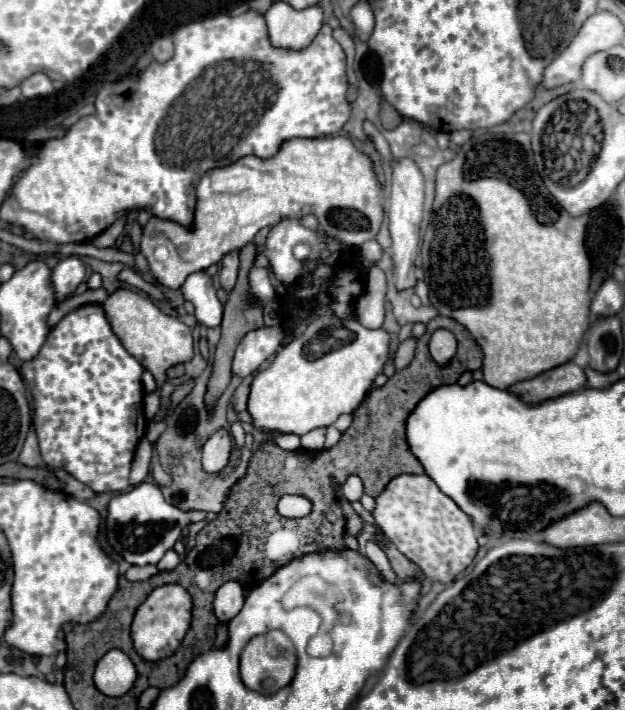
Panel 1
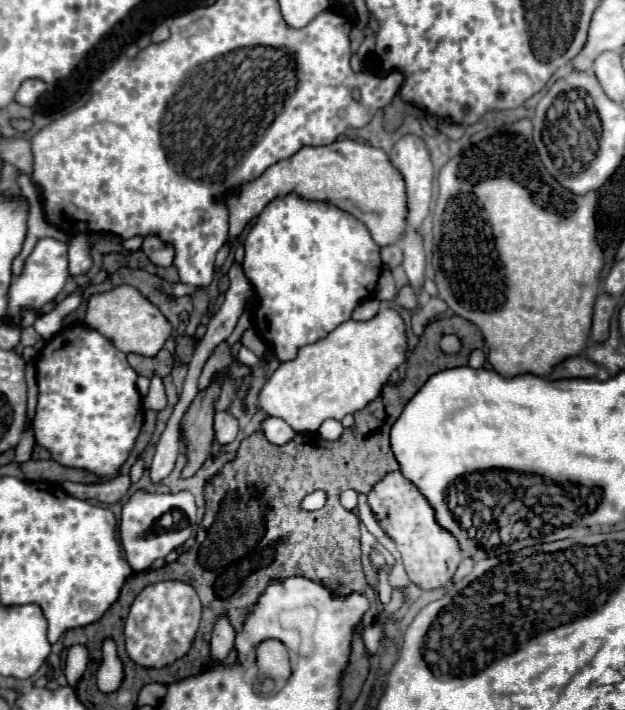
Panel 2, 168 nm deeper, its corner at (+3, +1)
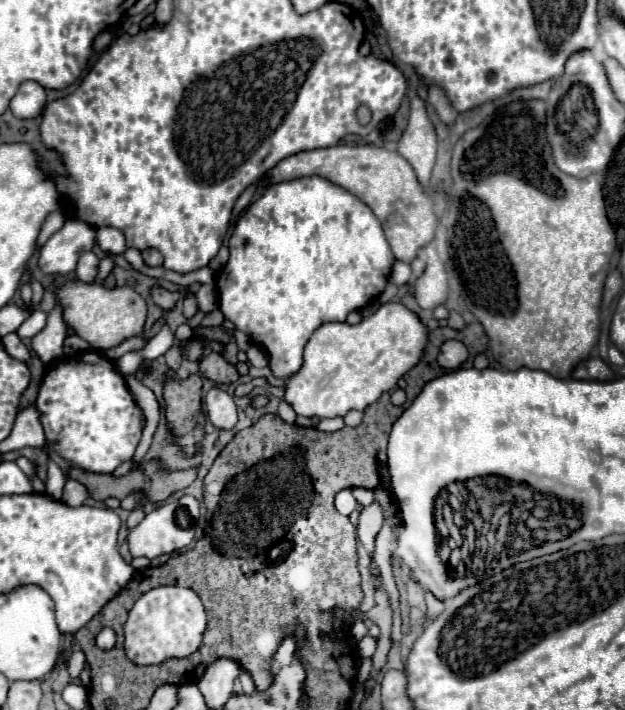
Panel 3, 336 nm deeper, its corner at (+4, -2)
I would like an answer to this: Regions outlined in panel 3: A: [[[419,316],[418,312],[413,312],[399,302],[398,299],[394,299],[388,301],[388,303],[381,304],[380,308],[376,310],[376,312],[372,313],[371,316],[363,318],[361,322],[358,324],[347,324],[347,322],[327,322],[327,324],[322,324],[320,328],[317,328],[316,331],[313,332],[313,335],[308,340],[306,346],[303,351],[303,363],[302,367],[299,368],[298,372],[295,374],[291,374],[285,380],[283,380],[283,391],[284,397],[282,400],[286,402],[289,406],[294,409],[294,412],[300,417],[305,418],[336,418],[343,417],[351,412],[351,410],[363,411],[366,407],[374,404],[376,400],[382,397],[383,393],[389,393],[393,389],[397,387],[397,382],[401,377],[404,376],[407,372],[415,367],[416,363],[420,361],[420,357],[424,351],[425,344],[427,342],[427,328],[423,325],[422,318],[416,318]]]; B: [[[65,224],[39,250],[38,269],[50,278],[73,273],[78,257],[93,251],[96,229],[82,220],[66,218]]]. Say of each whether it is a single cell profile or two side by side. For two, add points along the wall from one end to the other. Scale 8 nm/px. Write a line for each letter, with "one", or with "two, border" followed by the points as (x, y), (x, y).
A: one
B: one

